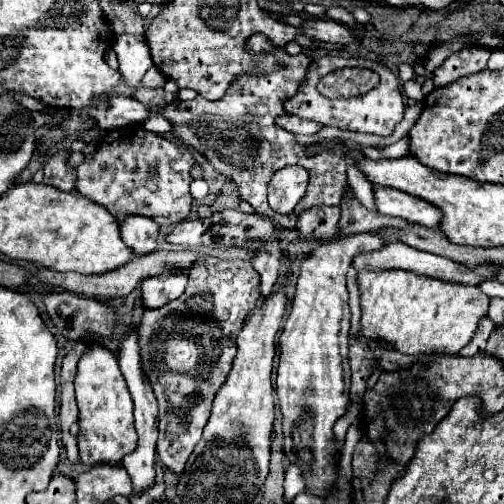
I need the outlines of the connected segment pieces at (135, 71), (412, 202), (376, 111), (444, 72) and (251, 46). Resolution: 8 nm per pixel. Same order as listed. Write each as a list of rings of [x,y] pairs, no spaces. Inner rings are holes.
[[[118,34],[114,38],[114,52],[120,62],[120,74],[124,78],[124,84],[142,90],[142,76],[146,70],[154,64],[150,56],[150,48],[144,36],[130,36],[130,34]]]
[[[374,188],[376,210],[384,216],[398,216],[408,222],[416,222],[422,226],[438,226],[440,214],[428,202],[422,202],[410,194],[402,194],[400,190],[390,188]]]
[[[322,56],[322,58],[316,58],[310,62],[308,74],[306,74],[306,84],[302,84],[300,90],[292,98],[284,100],[284,110],[286,110],[286,114],[308,118],[308,120],[314,120],[322,126],[334,126],[334,128],[344,128],[350,132],[366,132],[366,134],[376,134],[376,136],[390,136],[394,132],[396,124],[402,120],[404,102],[402,102],[398,78],[384,64],[378,64],[374,60],[364,60],[358,56],[352,56],[352,58]],[[344,66],[362,66],[362,68],[374,70],[380,76],[378,86],[357,97],[329,99],[322,96],[316,88],[318,80],[328,72],[332,72],[336,68],[344,68]]]
[[[464,48],[460,52],[450,54],[450,58],[446,58],[446,62],[442,62],[442,66],[438,66],[432,72],[432,82],[434,86],[446,86],[462,76],[470,76],[476,74],[480,70],[486,68],[486,62],[490,58],[488,48]]]
[[[254,34],[248,42],[246,42],[246,48],[254,54],[260,54],[260,52],[272,52],[274,54],[274,48],[270,46],[270,42],[266,42],[266,38],[262,34]]]

